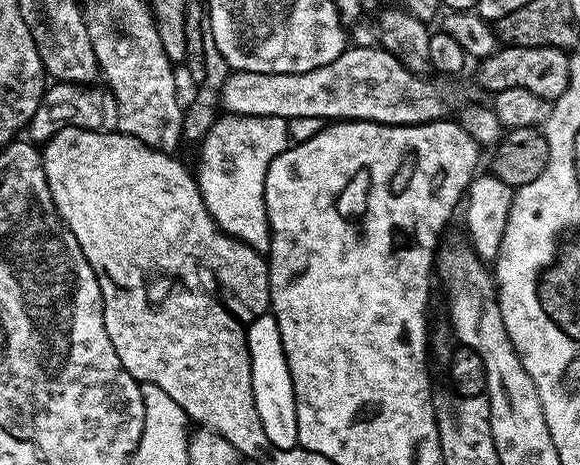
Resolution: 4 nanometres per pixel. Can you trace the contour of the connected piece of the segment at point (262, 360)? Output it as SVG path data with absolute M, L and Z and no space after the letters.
M267 311L264 316L258 316L247 324L246 346L249 351L253 402L256 403L257 415L260 416L268 443L271 449L293 449L298 445L299 435L294 385L280 339L280 327L272 313Z

